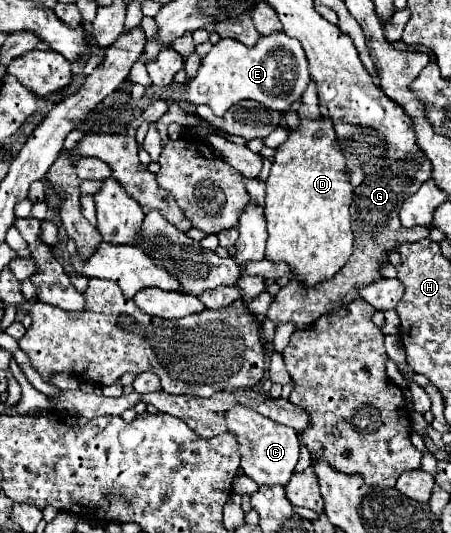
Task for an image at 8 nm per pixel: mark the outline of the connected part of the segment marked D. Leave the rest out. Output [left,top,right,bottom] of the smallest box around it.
[265,119,353,287]

